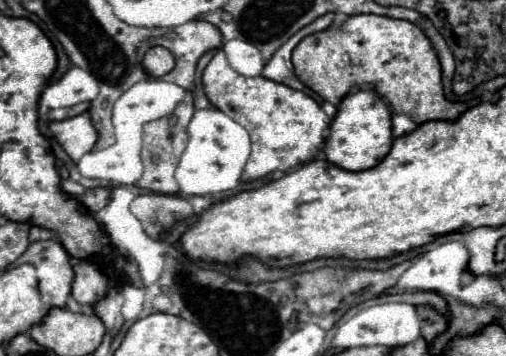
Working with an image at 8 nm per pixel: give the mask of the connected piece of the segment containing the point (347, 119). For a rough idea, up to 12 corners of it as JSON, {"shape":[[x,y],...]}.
{"shape":[[373,91],[341,101],[323,151],[345,171],[389,153],[391,113]]}

